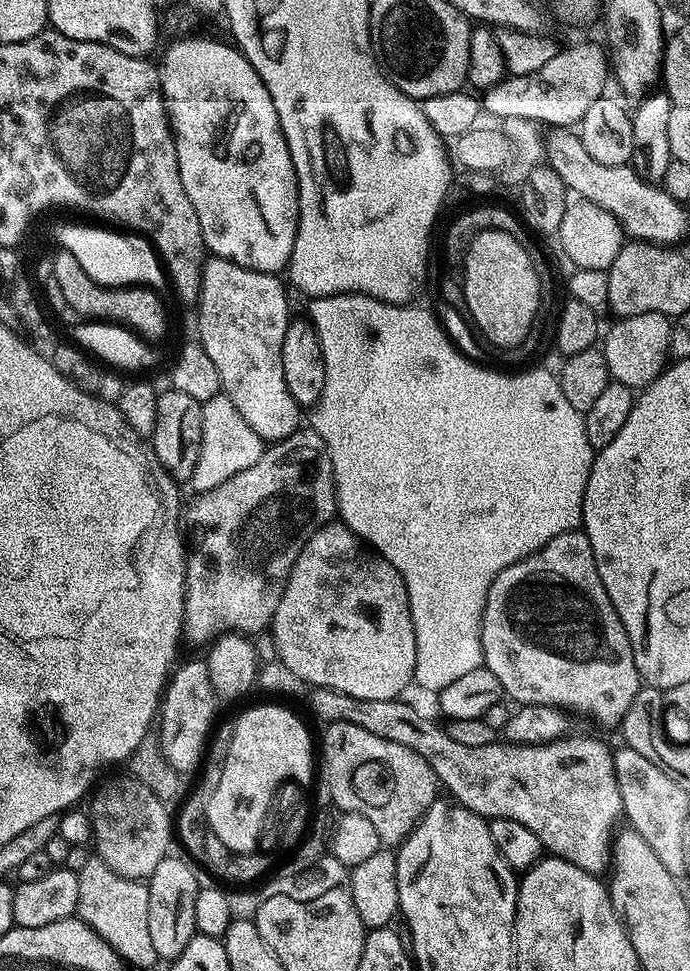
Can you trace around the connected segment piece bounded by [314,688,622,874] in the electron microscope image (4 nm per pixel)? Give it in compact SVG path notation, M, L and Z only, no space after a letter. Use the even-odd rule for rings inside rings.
M329 688L315 689L314 695L316 712L324 719L325 725L339 720L350 722L354 726L362 726L362 730L370 730L370 734L378 734L378 738L386 738L386 742L398 742L398 746L414 750L414 754L426 758L437 781L443 787L444 784L448 787L447 795L455 803L488 820L514 818L514 822L522 822L522 826L527 826L537 836L541 849L551 855L560 856L566 862L593 874L603 873L603 868L605 871L610 858L610 835L614 830L612 823L616 816L618 820L622 812L612 770L612 752L606 745L596 740L565 738L551 740L549 744L493 742L486 746L462 746L462 742L454 742L447 730L427 720L414 705L407 704L404 698L354 698Z

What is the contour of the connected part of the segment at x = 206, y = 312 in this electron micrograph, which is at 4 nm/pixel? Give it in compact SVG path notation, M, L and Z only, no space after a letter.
M209 255L200 270L200 301L196 304L198 343L210 356L210 362L214 362L214 370L218 370L223 395L234 402L250 430L265 442L284 440L302 424L302 409L290 398L282 378L282 338L290 323L284 288L285 281L279 275L255 272L221 256Z

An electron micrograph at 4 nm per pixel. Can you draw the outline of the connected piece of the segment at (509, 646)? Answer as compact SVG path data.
M582 530L558 534L558 538L550 538L550 542L546 542L534 554L506 566L506 570L502 570L498 574L498 578L494 578L494 582L486 594L484 613L480 623L480 641L484 655L483 667L488 668L490 674L494 674L494 678L498 678L501 693L509 701L517 700L515 703L520 706L525 704L553 704L556 708L565 710L577 708L578 711L585 712L586 715L593 716L594 719L601 720L604 724L616 726L624 719L630 702L634 700L634 694L638 694L642 687L640 675L634 666L634 654L630 646L630 638L622 626L622 618L618 618L618 610L614 610L614 602L610 602L610 594L606 594L606 586L602 586L602 578L598 578L598 566L594 562L594 550L590 550L590 538Z

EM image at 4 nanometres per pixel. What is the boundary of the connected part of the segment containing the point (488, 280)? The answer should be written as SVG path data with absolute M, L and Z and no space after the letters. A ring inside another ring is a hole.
M488 229L473 237L462 261L464 267L462 285L471 322L476 323L477 330L490 343L508 350L519 348L528 336L533 335L532 323L537 323L538 320L540 302L538 277L534 274L533 257L528 254L526 248L523 243L516 241L510 234L503 233L502 230Z

